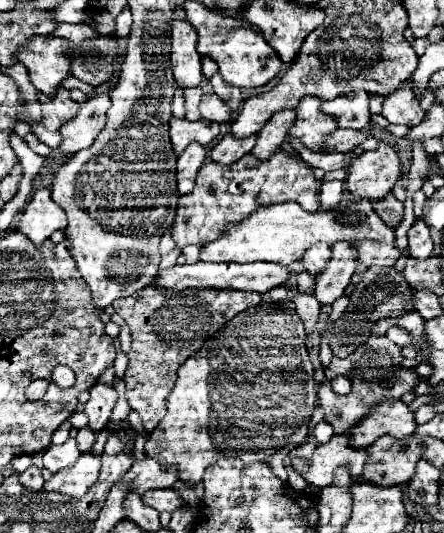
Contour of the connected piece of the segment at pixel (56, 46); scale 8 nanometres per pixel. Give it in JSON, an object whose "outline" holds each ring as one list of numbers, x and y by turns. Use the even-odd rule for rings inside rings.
{"outline":[[50,35,30,37,16,53,16,59,28,69,28,77,32,85,44,93,54,95,60,81,70,77,72,57,62,53,66,51,66,41]]}

